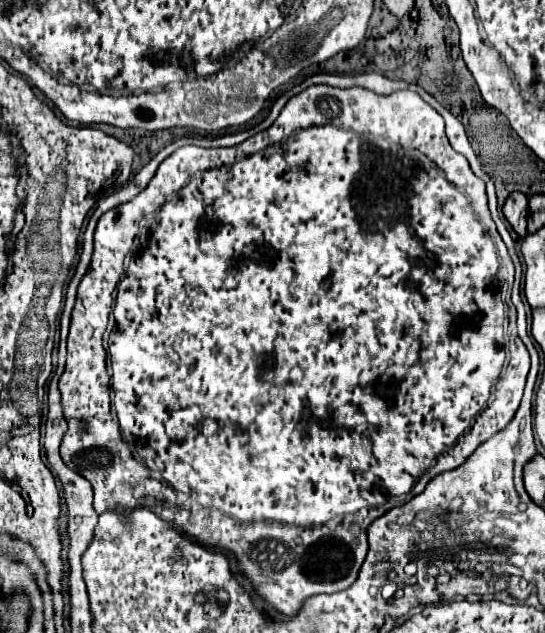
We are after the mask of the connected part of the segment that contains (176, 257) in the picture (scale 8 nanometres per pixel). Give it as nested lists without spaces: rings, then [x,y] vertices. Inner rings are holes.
[[[309,86],[285,104],[271,128],[251,136],[243,144],[231,148],[181,146],[159,166],[145,192],[105,212],[95,228],[89,270],[77,288],[67,338],[67,366],[59,388],[63,412],[69,422],[61,444],[61,458],[69,468],[91,482],[95,490],[95,512],[145,506],[177,526],[183,534],[209,546],[235,552],[255,592],[287,616],[297,616],[305,600],[315,594],[331,594],[349,588],[357,580],[359,568],[367,556],[367,528],[375,520],[375,514],[359,514],[359,510],[385,506],[391,498],[409,494],[433,460],[437,462],[431,468],[441,464],[441,472],[461,466],[441,452],[447,452],[449,444],[465,432],[463,442],[451,448],[469,452],[471,456],[479,444],[509,424],[523,396],[529,352],[519,340],[517,312],[511,302],[514,264],[491,220],[485,182],[477,176],[469,176],[473,170],[465,168],[465,164],[469,162],[453,152],[445,136],[443,116],[425,104],[417,92],[401,90],[389,96],[377,96],[363,88],[341,90]],[[365,142],[373,144],[375,150],[387,151],[385,156],[377,160],[377,156],[371,154],[371,146],[365,150]],[[113,300],[117,330],[111,334],[109,378],[103,334]],[[297,528],[301,530],[303,546],[297,546]]]

